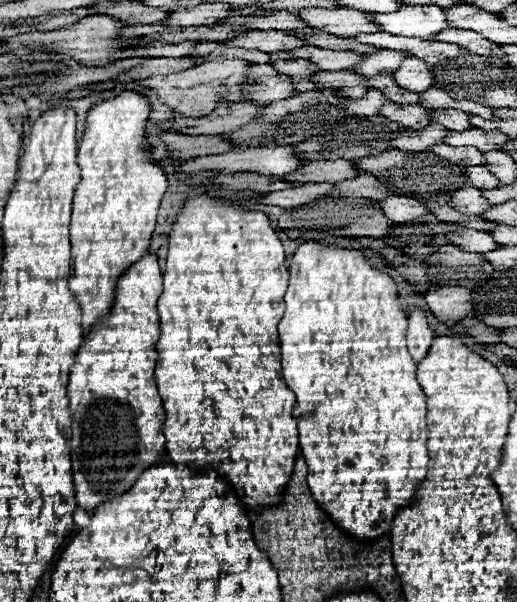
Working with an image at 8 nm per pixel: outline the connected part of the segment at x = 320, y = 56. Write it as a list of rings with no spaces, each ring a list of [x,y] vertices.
[[[318,46],[294,48],[292,54],[296,58],[306,58],[316,62],[320,70],[346,70],[346,68],[354,68],[356,64],[360,64],[360,60],[364,60],[364,54],[352,50],[328,50]]]

